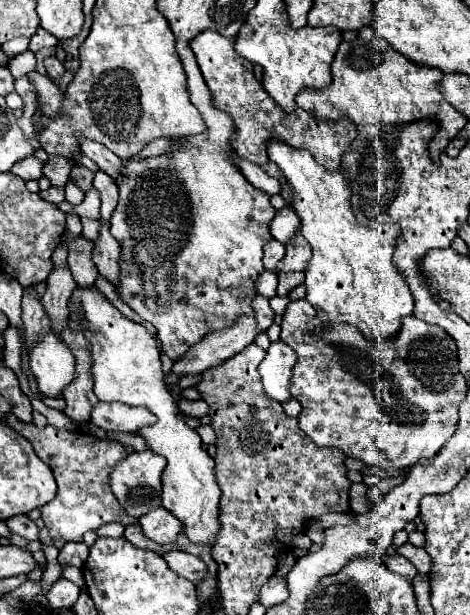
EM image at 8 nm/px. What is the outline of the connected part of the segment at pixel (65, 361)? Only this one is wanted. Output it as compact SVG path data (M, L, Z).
M47 333L29 355L29 369L37 379L37 387L45 397L63 397L63 389L77 375L71 349L55 335Z

